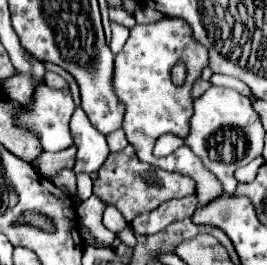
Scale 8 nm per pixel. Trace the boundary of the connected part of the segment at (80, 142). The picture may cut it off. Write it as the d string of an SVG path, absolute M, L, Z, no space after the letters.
M80 106L72 114L70 130L72 130L74 144L78 148L76 164L72 168L74 174L98 172L104 166L104 162L110 154L110 148L106 144L106 138L90 124L88 114Z

